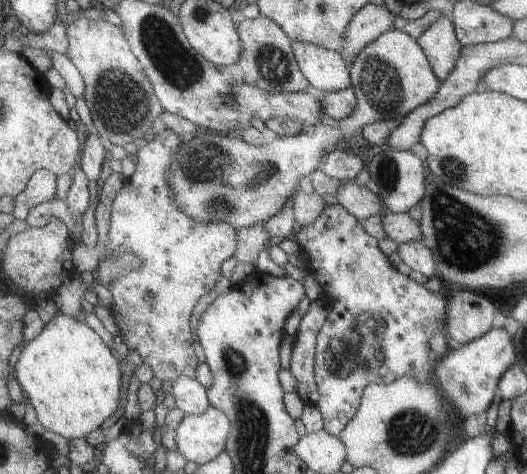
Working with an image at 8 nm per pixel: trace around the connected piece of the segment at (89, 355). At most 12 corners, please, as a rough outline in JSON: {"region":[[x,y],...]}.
{"region":[[56,314],[16,364],[40,424],[84,440],[118,410],[122,358]]}

